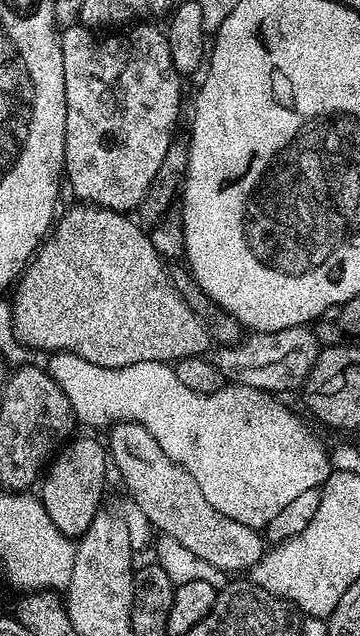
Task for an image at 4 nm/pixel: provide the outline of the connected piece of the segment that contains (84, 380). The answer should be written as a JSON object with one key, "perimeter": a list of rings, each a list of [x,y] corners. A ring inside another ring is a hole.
{"perimeter":[[[67,351],[51,354],[47,358],[45,370],[49,371],[51,377],[56,381],[56,385],[60,385],[60,389],[64,389],[64,397],[68,397],[68,401],[74,410],[74,418],[81,426],[83,423],[86,427],[103,427],[103,429],[106,429],[115,423],[139,423],[144,425],[144,429],[148,429],[148,433],[152,433],[152,437],[156,437],[156,445],[160,445],[160,449],[164,449],[164,453],[168,453],[168,457],[172,457],[172,461],[176,461],[181,467],[188,469],[188,473],[192,473],[192,477],[196,481],[196,485],[200,485],[200,493],[204,493],[208,505],[212,505],[212,509],[220,509],[220,513],[224,513],[224,517],[232,517],[232,521],[240,521],[240,525],[263,529],[262,527],[268,526],[281,511],[288,510],[301,495],[306,495],[309,491],[317,492],[331,473],[331,452],[328,447],[326,449],[325,445],[310,432],[309,425],[300,416],[293,415],[278,400],[281,398],[275,397],[269,391],[261,391],[255,387],[241,385],[226,385],[223,386],[221,391],[211,395],[201,395],[200,393],[192,393],[192,389],[187,389],[180,382],[180,377],[176,377],[173,366],[164,363],[140,361],[136,365],[128,365],[123,362],[119,367],[92,365],[92,361],[84,361],[84,357],[76,357]]]}

